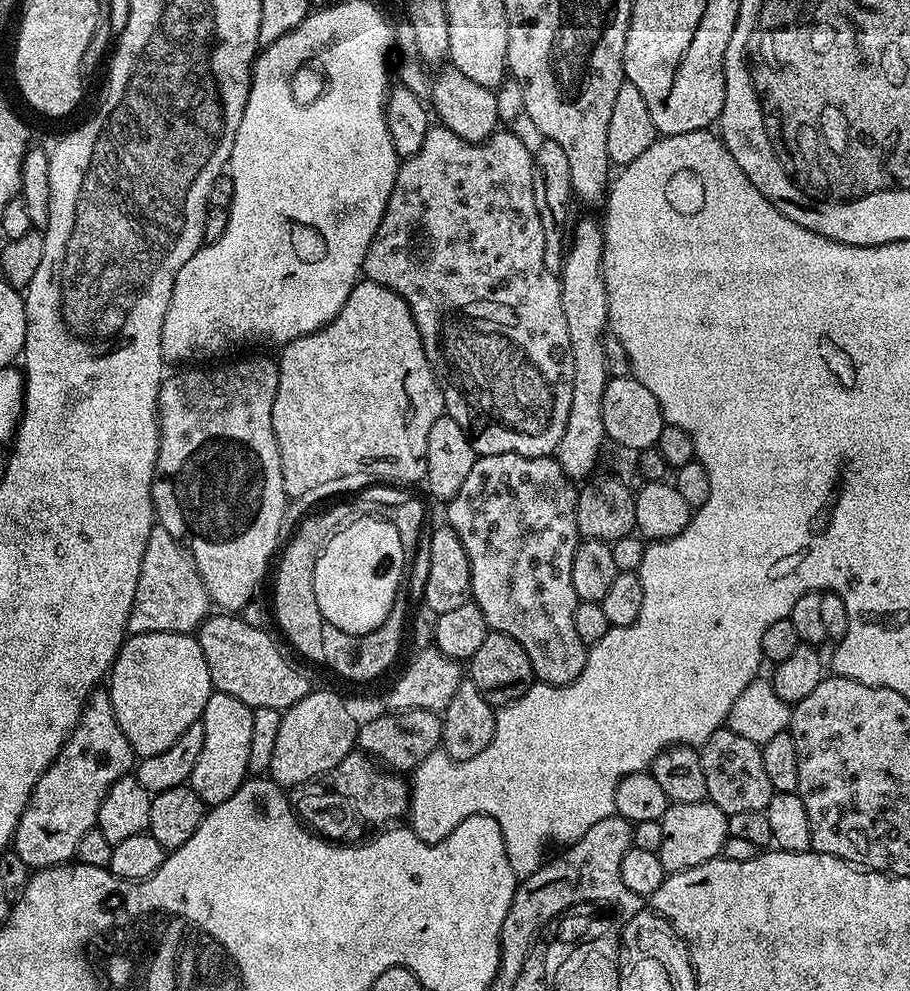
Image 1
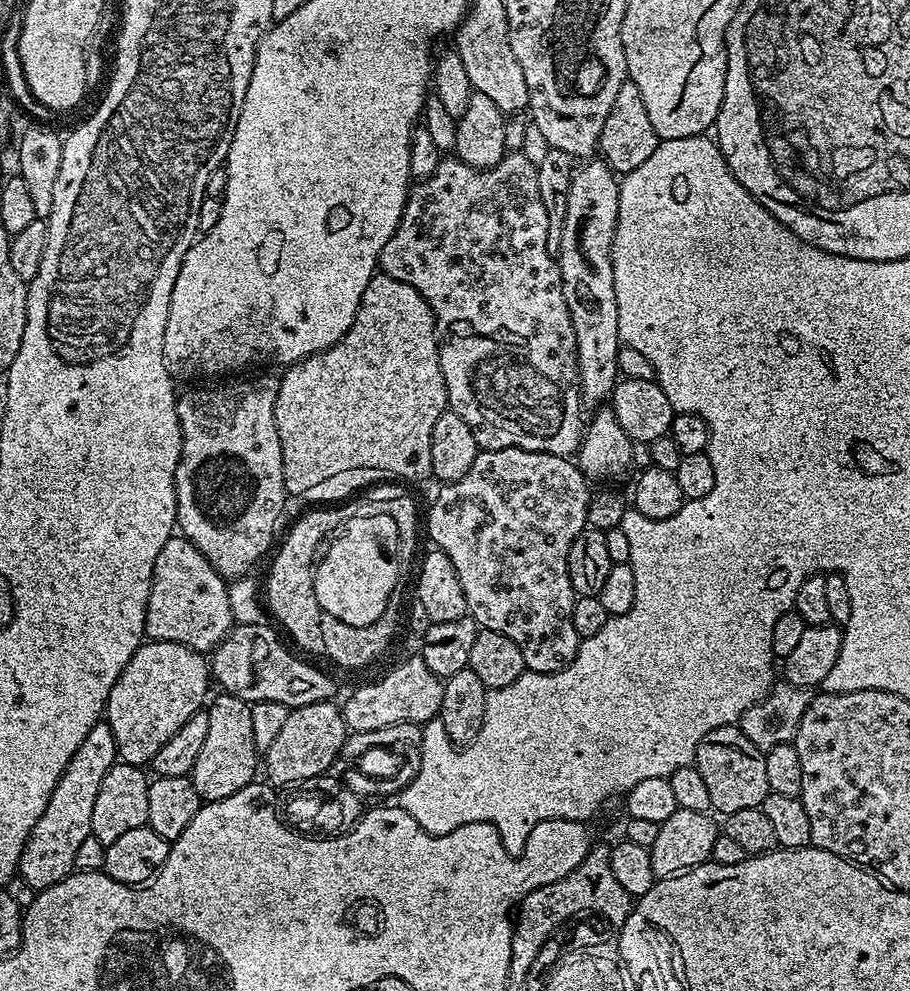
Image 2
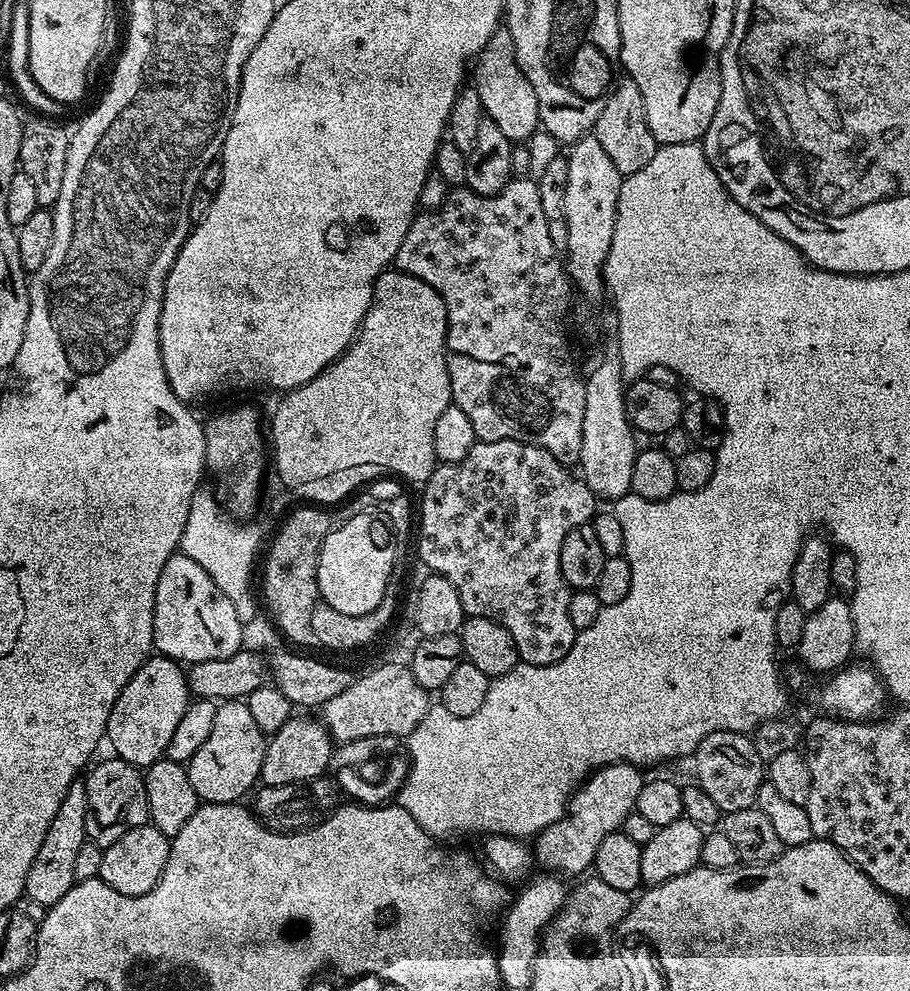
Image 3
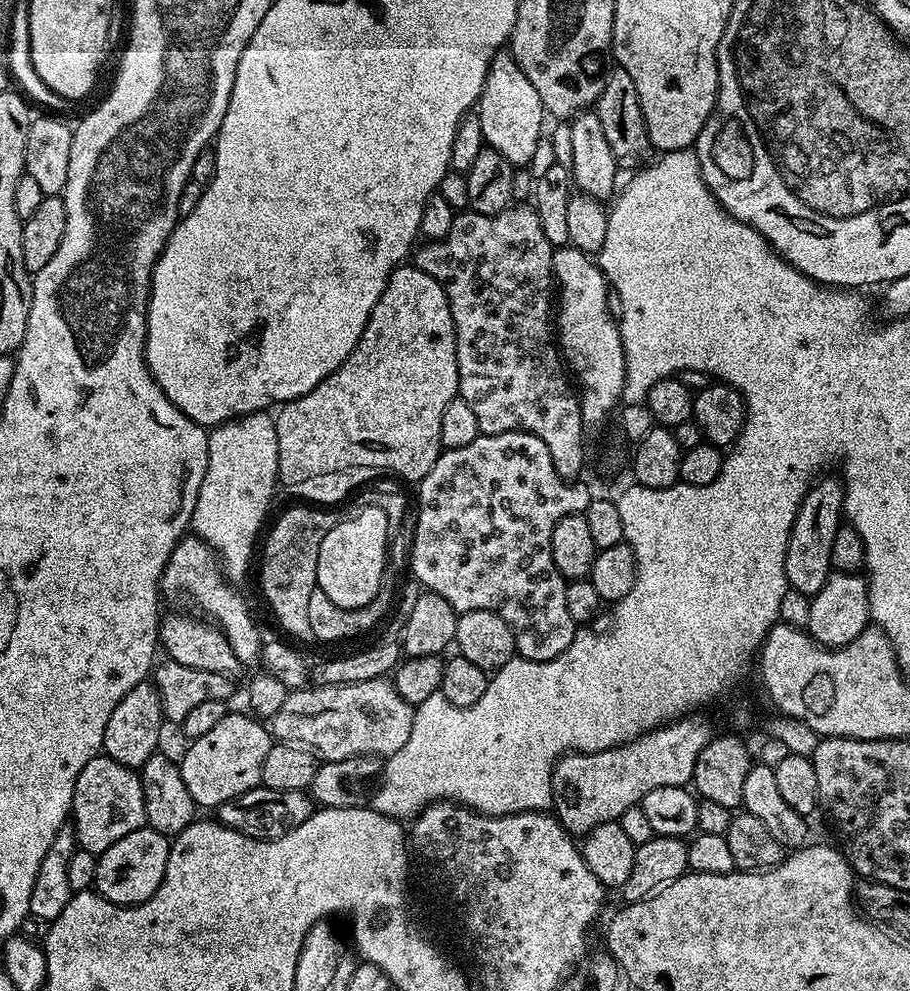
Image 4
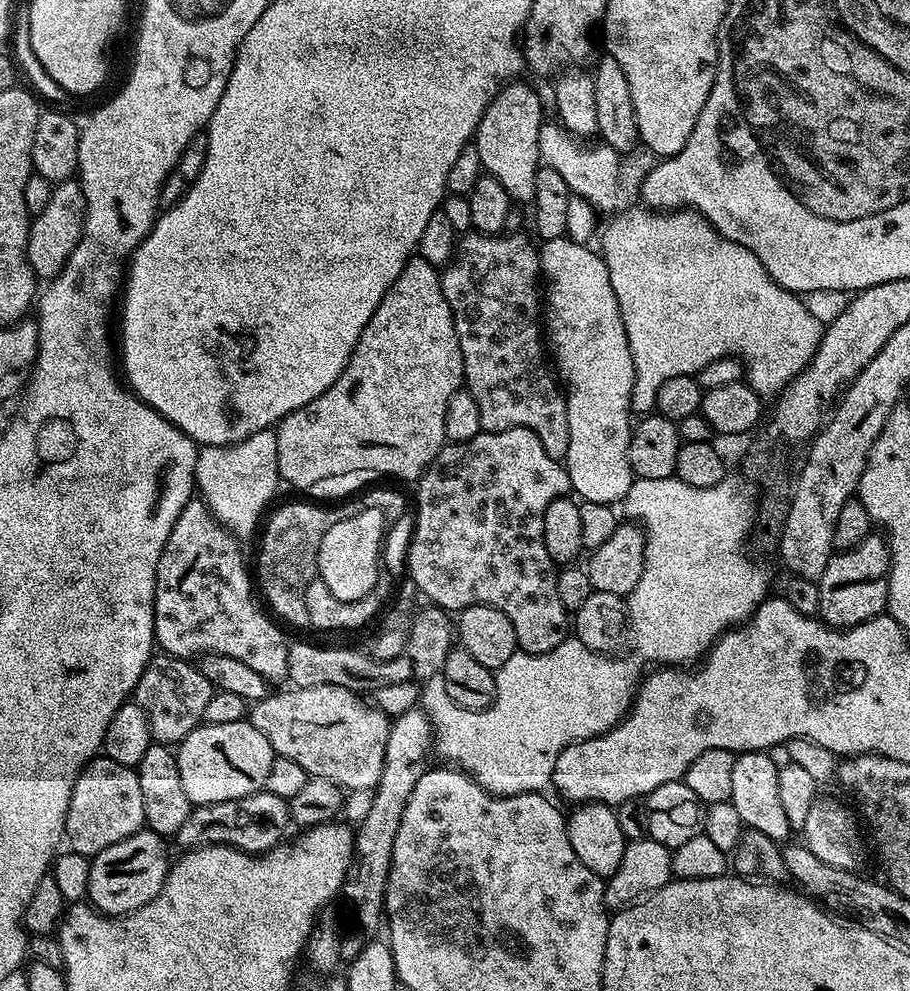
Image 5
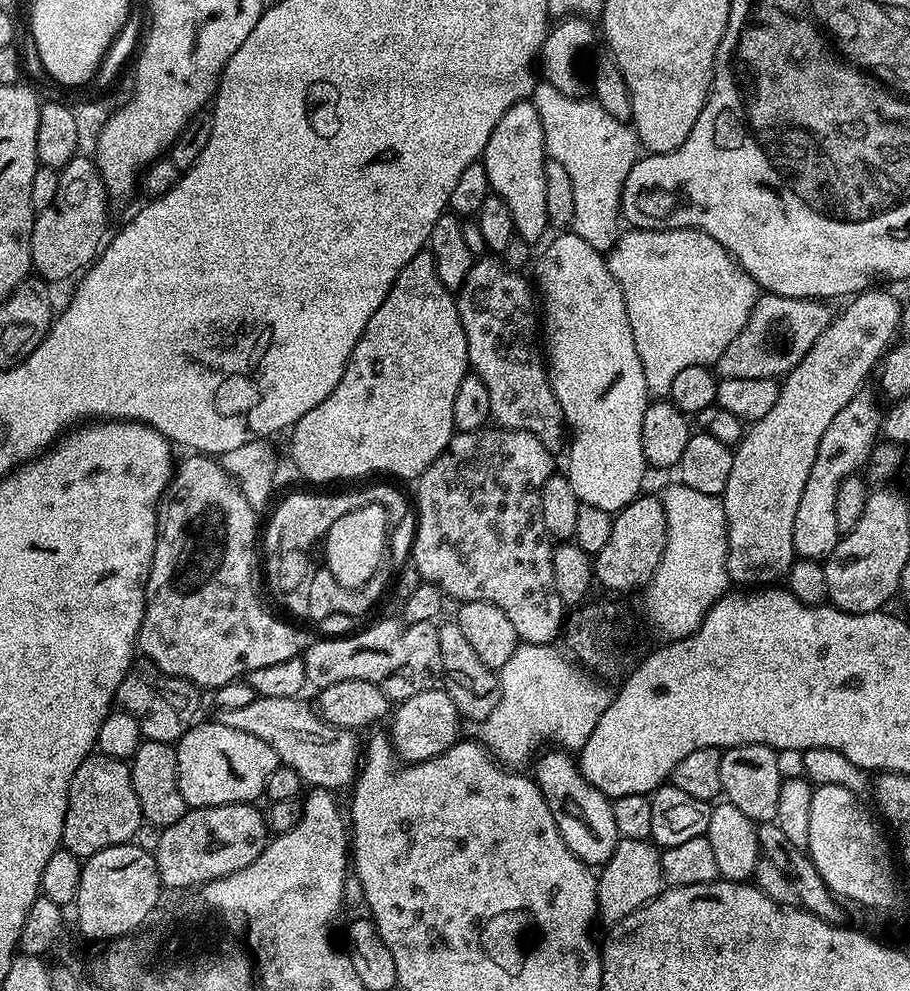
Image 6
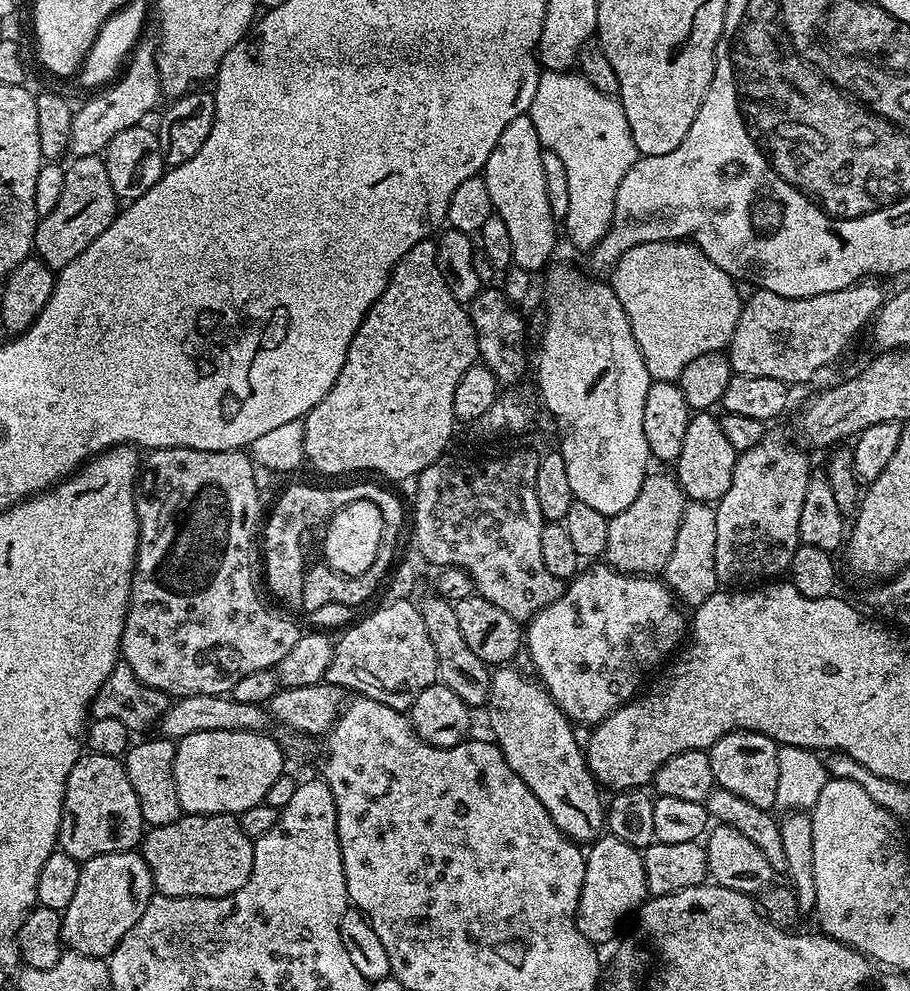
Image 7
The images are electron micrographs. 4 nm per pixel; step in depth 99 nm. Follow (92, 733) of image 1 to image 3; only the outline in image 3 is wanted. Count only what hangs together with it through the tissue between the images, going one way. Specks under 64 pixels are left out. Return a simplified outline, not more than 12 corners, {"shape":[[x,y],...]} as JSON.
{"shape":[[71,784],[26,874],[24,895],[52,908],[76,883],[86,790]]}

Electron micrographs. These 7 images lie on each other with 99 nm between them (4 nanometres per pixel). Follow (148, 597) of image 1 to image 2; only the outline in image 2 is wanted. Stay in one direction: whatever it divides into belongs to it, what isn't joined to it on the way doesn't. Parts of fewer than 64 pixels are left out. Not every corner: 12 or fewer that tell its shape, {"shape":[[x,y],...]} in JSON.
{"shape":[[184,535],[154,562],[145,637],[211,653],[225,577]]}

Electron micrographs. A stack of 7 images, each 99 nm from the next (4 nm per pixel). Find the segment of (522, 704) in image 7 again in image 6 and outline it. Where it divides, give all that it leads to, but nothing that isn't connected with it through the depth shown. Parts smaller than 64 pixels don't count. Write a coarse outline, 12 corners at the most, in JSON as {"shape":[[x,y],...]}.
{"shape":[[567,751],[537,759],[534,779],[562,842],[603,866],[621,836],[612,800]]}

